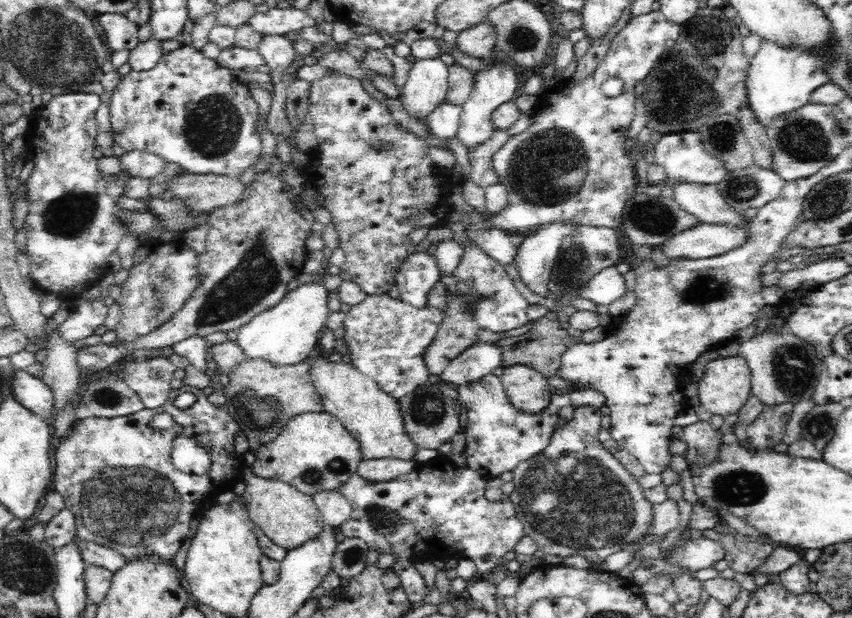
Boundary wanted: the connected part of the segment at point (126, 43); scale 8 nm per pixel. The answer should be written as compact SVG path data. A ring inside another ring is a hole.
M101 13L97 15L98 24L102 25L111 53L118 50L131 51L139 42L138 25L122 13Z

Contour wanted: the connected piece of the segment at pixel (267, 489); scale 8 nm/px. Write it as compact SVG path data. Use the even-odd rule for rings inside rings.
M247 468L243 474L240 492L250 520L280 548L287 550L298 548L308 540L314 540L326 526L321 512L315 505L313 495L304 494L286 482L259 478Z

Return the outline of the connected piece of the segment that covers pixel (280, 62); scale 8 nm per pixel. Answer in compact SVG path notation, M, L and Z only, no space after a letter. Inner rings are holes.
M263 35L258 50L264 57L266 64L270 66L270 80L268 87L278 84L282 80L282 74L288 66L292 66L294 62L294 46L292 42L286 39L284 35L266 36Z

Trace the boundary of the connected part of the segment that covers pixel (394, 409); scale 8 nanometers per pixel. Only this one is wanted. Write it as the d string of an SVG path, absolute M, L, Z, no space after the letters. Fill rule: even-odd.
M328 357L308 358L309 375L322 397L323 411L338 417L358 439L362 459L394 457L414 461L417 446L406 434L399 401L382 392L378 383L358 371L352 363L332 362Z

